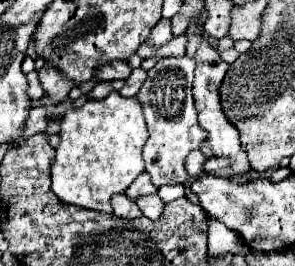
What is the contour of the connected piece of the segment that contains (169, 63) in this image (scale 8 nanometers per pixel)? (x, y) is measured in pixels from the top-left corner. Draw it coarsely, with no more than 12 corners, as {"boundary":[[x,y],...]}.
{"boundary":[[161,58],[135,96],[151,182],[185,184],[207,132],[193,106],[195,60]]}

